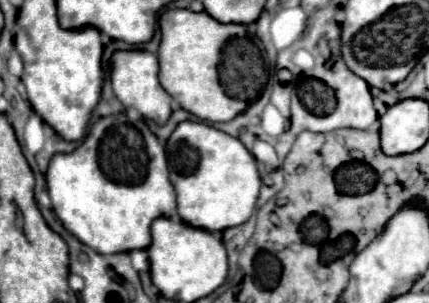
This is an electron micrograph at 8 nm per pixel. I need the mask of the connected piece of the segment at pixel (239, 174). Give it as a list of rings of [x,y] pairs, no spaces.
[[[183,121],[167,139],[165,151],[171,183],[177,191],[177,213],[185,223],[207,231],[223,231],[245,223],[253,215],[261,177],[255,157],[237,137],[205,123]]]

